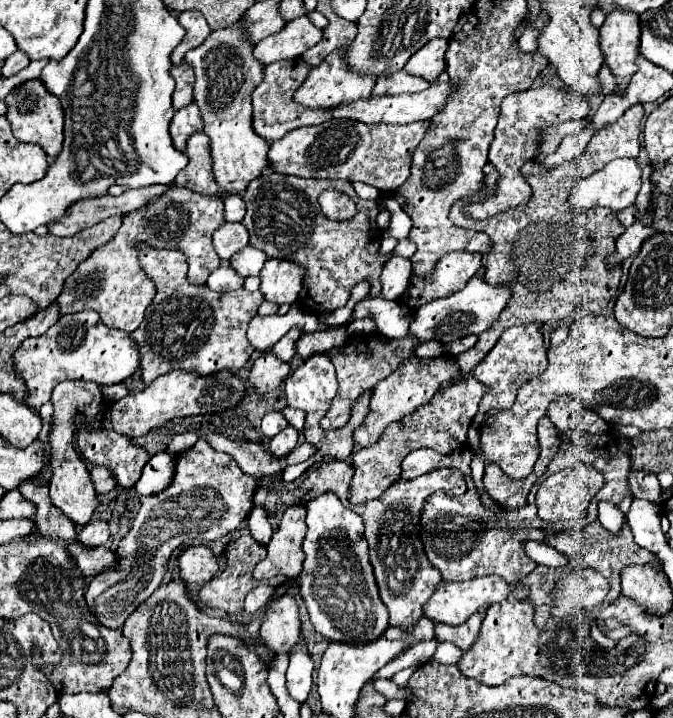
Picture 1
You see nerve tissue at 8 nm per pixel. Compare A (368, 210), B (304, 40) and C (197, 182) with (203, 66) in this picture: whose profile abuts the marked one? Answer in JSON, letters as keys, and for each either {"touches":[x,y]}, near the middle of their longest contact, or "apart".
{"A":{"touches":[253,179]},"B":{"touches":[256,57]},"C":{"touches":[212,164]}}

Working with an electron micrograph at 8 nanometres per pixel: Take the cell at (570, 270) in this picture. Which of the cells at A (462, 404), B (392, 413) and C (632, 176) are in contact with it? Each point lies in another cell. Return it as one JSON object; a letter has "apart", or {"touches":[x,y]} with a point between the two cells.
{"A":{"touches":[463,379]},"B":{"touches":[457,367]},"C":{"touches":[590,175]}}

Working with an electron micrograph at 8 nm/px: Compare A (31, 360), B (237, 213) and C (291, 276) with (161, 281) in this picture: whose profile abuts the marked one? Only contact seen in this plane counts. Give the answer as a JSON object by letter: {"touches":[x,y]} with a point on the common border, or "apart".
{"A":{"touches":[137,347]},"B":"apart","C":{"touches":[262,294]}}

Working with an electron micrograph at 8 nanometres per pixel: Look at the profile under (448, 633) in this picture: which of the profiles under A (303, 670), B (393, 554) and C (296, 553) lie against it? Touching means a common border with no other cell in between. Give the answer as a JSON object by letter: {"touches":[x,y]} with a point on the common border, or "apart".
{"A":"apart","B":"apart","C":"apart"}

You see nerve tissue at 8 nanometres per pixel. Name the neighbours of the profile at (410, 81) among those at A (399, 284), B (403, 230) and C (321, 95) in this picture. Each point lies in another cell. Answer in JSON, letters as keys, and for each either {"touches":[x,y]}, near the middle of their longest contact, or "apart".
{"A":"apart","B":"apart","C":{"touches":[373,86]}}

